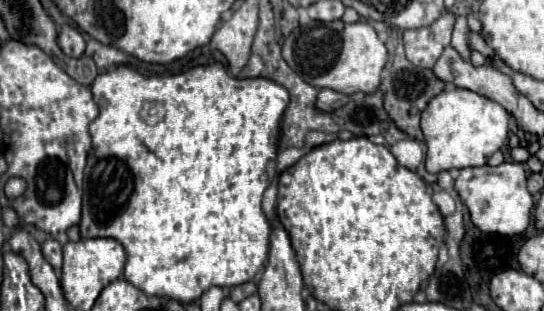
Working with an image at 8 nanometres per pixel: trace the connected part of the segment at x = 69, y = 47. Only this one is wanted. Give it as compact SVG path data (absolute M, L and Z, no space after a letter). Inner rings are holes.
M62 26L60 34L58 34L58 44L64 50L64 54L68 54L72 58L80 58L84 54L84 48L86 48L82 34L70 26Z

